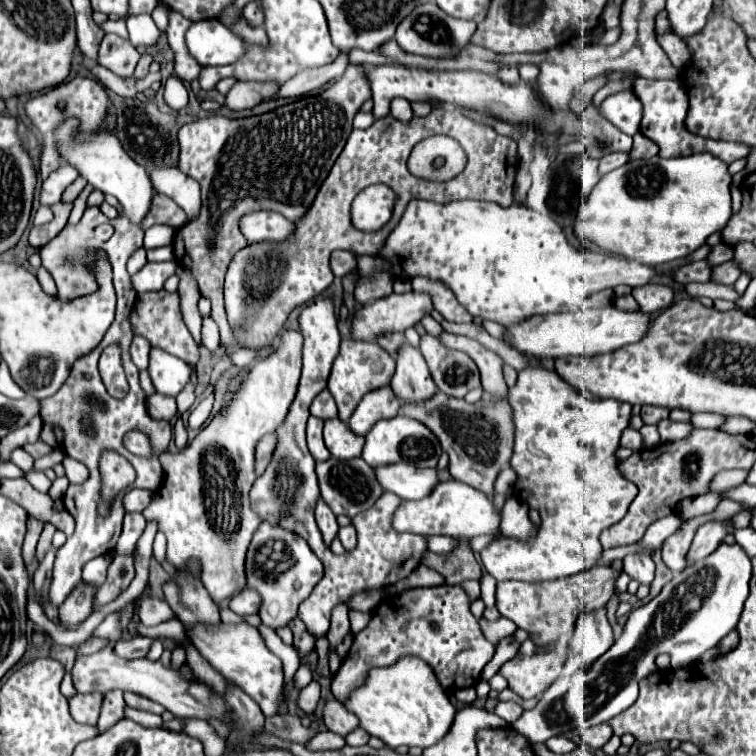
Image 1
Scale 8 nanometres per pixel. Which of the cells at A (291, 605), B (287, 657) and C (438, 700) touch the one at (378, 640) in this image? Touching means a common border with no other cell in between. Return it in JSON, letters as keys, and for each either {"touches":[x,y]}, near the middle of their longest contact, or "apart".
{"A":"apart","B":"apart","C":{"touches":[395,662]}}

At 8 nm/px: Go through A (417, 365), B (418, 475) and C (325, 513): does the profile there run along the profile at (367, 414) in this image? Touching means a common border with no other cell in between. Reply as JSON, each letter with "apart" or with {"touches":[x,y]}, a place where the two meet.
{"A":{"touches":[396,394]},"B":"apart","C":"apart"}

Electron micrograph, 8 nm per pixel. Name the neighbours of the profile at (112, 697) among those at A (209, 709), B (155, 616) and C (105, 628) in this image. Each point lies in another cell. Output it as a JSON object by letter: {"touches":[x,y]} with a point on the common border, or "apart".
{"A":{"touches":[112,689]},"B":"apart","C":"apart"}

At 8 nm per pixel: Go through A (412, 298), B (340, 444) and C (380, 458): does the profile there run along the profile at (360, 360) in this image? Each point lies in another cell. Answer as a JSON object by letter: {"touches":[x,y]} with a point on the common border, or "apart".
{"A":{"touches":[361,340]},"B":{"touches":[342,420]},"C":"apart"}

